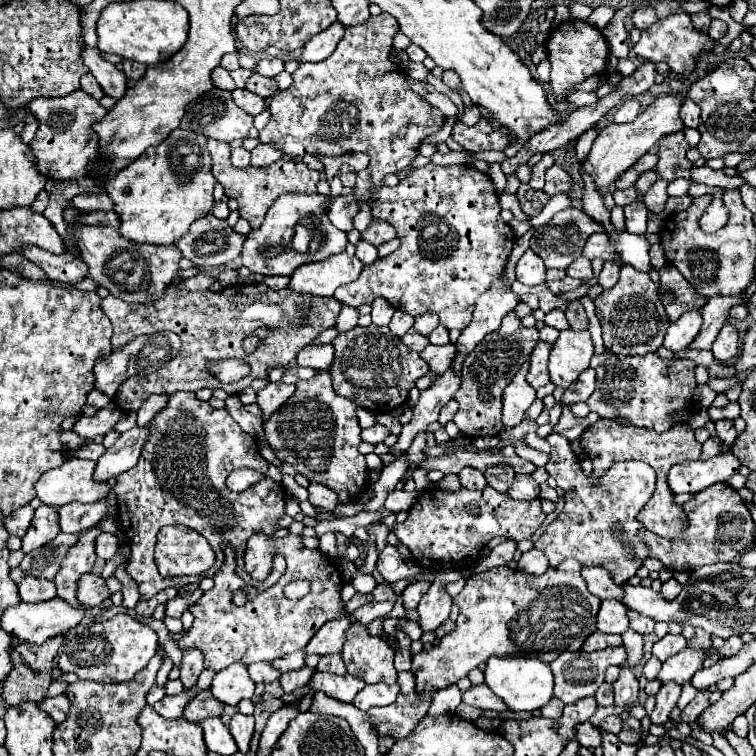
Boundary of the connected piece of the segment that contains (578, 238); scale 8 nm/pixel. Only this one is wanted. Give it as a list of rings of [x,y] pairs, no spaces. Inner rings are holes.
[[[567,208],[567,210],[559,212],[559,214],[555,214],[547,224],[543,224],[543,226],[539,226],[535,230],[535,234],[531,238],[531,250],[541,256],[541,260],[545,262],[547,268],[561,268],[561,270],[565,270],[575,258],[581,256],[583,246],[585,246],[587,238],[593,232],[603,232],[603,226],[593,222],[583,210]]]

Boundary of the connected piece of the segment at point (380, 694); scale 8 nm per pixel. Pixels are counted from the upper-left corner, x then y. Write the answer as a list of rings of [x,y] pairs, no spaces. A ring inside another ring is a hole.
[[[369,684],[365,686],[353,700],[353,706],[357,706],[359,710],[369,710],[373,706],[387,706],[391,704],[399,694],[399,686],[393,684]]]

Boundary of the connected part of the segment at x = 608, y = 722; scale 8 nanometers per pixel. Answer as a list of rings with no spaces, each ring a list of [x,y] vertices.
[[[609,716],[609,718],[605,718],[599,730],[601,730],[601,732],[619,734],[619,732],[621,732],[621,718],[619,718],[619,716]]]

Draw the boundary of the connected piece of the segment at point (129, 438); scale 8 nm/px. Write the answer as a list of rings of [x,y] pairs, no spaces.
[[[131,428],[117,438],[117,442],[105,450],[105,454],[97,460],[93,480],[95,482],[109,482],[111,478],[131,470],[141,456],[141,448],[149,436],[149,428]]]

